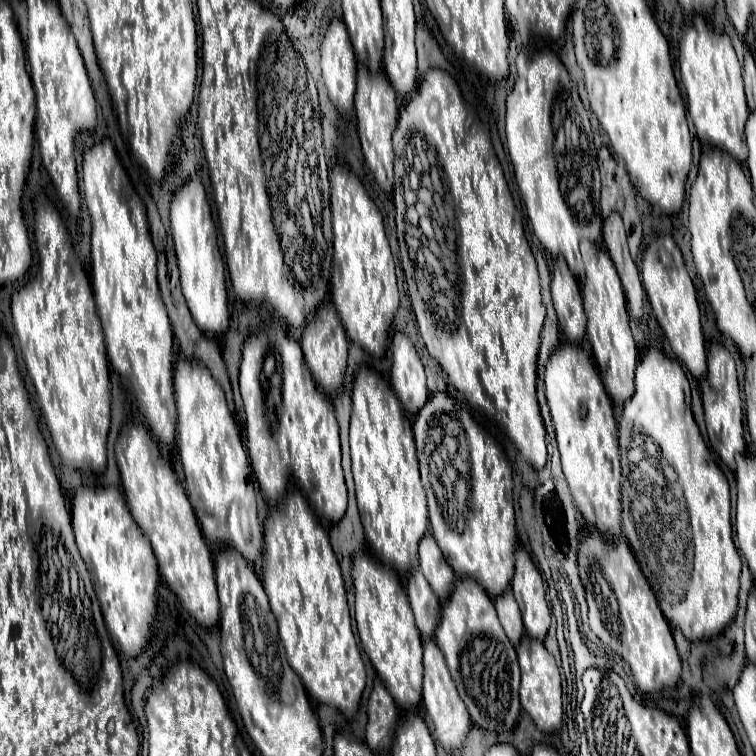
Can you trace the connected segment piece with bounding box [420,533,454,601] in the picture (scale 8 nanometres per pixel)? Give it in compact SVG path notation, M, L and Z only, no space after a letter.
M428 533L420 541L420 569L438 595L440 601L444 601L450 595L450 587L454 581L454 571L452 567L444 561L444 555L436 543L436 539Z

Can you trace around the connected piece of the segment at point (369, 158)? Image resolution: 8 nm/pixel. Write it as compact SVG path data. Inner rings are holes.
M358 67L358 85L356 85L356 117L358 117L358 135L362 143L362 153L366 159L368 169L374 173L378 185L390 193L394 185L394 173L392 173L392 133L396 129L398 121L398 105L396 105L396 91L390 85L384 71L370 73L364 67Z

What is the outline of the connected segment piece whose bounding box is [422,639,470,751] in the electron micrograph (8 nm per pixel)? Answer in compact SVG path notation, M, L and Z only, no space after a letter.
M434 639L422 641L422 645L424 667L422 701L426 705L426 711L428 711L430 719L436 725L436 735L438 735L442 747L452 751L452 749L458 749L458 747L464 745L468 729L470 729L470 717L468 717L464 701L458 697L456 685L454 685L454 681L450 677L450 671L446 669L446 659L442 657L442 651L438 649L436 641Z

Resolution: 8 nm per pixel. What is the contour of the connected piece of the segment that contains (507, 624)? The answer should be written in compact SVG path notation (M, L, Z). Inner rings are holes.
M510 589L506 593L502 593L502 597L496 597L494 605L496 605L498 619L508 635L508 639L516 645L524 633L524 625L522 625L522 615L520 615L518 603L514 601L514 595L510 593Z

